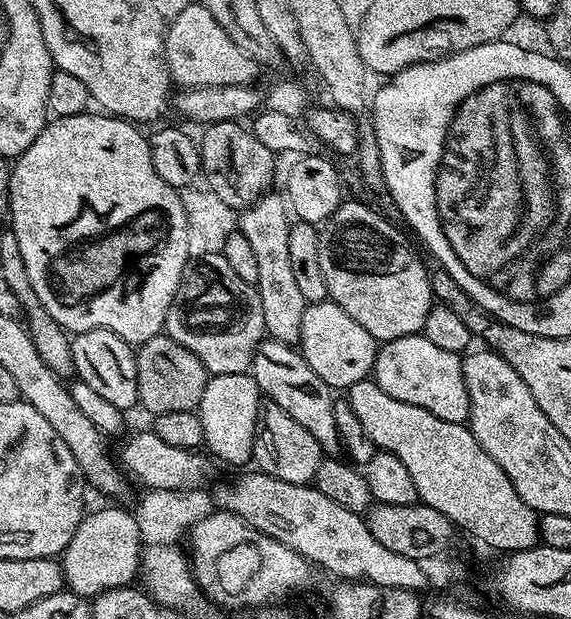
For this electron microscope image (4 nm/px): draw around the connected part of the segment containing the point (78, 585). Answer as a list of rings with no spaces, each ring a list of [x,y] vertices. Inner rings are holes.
[[[99,509],[96,513],[88,512],[73,539],[64,547],[61,554],[63,579],[66,588],[84,599],[93,599],[105,589],[122,589],[130,586],[137,577],[137,562],[141,557],[141,538],[134,512],[128,509]]]

